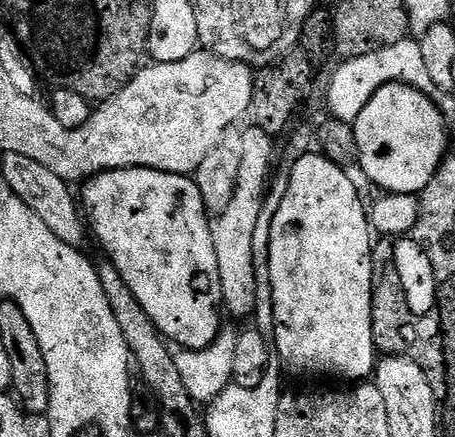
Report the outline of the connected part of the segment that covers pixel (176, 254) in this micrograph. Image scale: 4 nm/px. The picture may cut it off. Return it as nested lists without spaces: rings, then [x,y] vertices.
[[[120,167],[114,171],[102,171],[88,180],[84,187],[83,207],[92,234],[94,231],[101,238],[113,257],[112,266],[135,293],[139,305],[143,305],[157,330],[166,340],[186,351],[210,347],[223,331],[221,311],[223,315],[225,294],[213,240],[211,212],[205,207],[196,178],[150,167]]]

